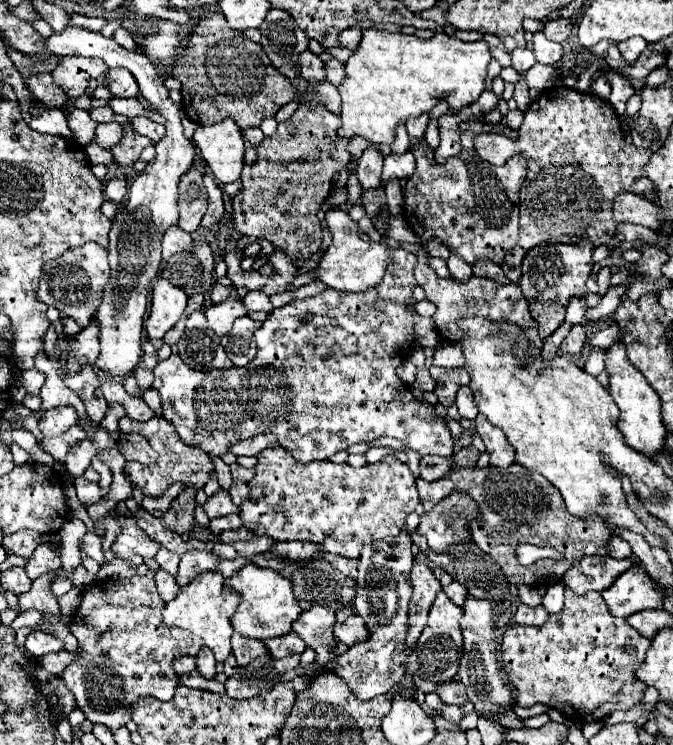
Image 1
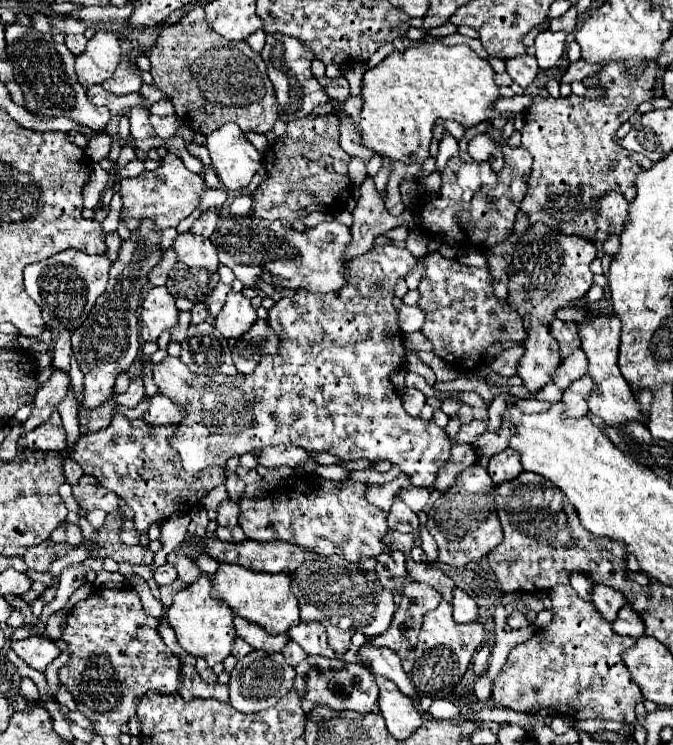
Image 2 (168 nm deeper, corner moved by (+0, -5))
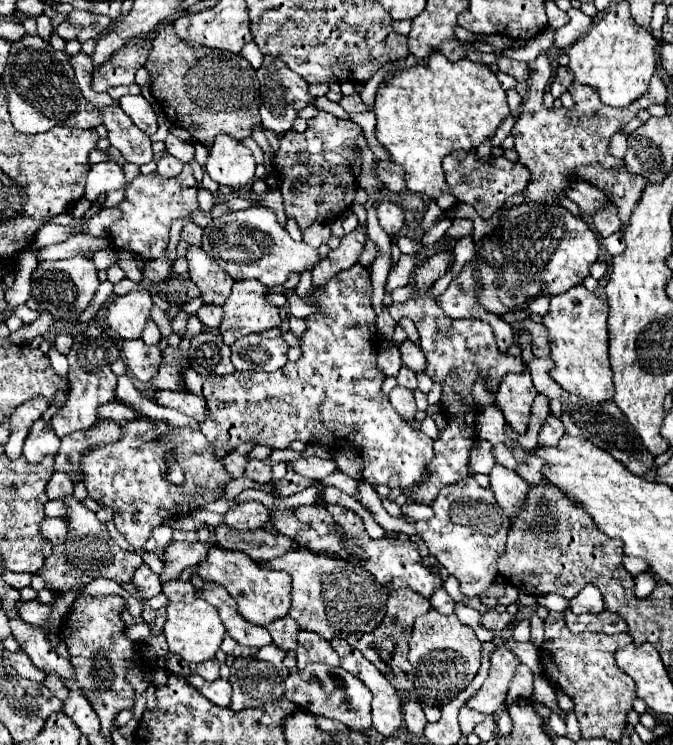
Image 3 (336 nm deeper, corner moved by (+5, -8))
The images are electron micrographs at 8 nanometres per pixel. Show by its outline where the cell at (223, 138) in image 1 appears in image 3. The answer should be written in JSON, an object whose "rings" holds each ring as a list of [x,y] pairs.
{"rings":[[[218,134],[214,138],[206,162],[206,172],[214,182],[240,188],[254,178],[254,170],[254,158],[242,142],[230,138],[228,134]]]}

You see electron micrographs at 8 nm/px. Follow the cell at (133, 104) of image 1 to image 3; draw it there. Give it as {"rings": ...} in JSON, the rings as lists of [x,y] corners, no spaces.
{"rings":[[[168,132],[164,144],[166,144],[168,154],[176,156],[176,158],[182,160],[182,162],[190,162],[190,160],[194,158],[194,148],[192,148],[192,144],[190,144],[190,142],[184,142],[184,140],[180,140],[180,138],[176,138],[172,132]]]}

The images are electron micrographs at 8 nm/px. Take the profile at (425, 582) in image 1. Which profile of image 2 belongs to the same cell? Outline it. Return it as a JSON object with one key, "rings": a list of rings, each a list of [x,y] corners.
{"rings":[[[411,581],[403,587],[401,591],[401,597],[399,597],[399,607],[393,615],[393,621],[391,621],[391,627],[377,635],[377,637],[371,637],[369,639],[369,645],[375,645],[375,647],[389,647],[393,649],[399,657],[401,657],[401,663],[403,663],[403,669],[405,673],[411,673],[413,669],[413,661],[415,661],[415,647],[417,647],[417,633],[421,629],[421,621],[423,621],[423,615],[431,609],[435,609],[441,601],[441,595],[431,587],[431,585],[425,585],[425,583],[417,583],[417,581]]]}

